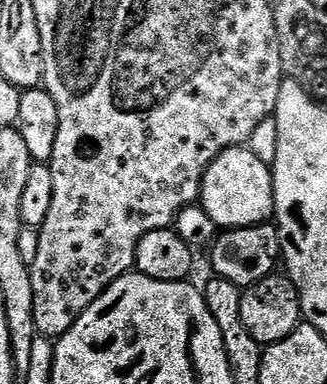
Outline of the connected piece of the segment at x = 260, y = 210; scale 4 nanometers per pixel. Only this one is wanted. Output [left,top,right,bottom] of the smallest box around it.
[201,147,276,231]

